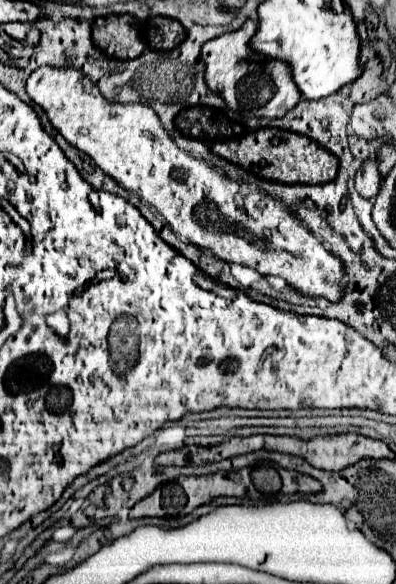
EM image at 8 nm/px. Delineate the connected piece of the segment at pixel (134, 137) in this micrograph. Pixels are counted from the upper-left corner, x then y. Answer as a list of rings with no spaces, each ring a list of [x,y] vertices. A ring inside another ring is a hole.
[[[41,66],[31,72],[27,78],[25,90],[29,98],[45,110],[49,116],[49,122],[53,128],[75,148],[85,152],[93,162],[109,174],[115,182],[119,182],[125,190],[139,194],[149,206],[153,206],[171,226],[171,230],[195,244],[197,248],[209,250],[213,256],[217,256],[223,262],[235,262],[247,268],[255,268],[263,276],[279,276],[283,278],[289,286],[299,290],[301,294],[307,296],[317,296],[325,298],[329,302],[339,302],[343,294],[343,276],[345,268],[341,258],[331,254],[329,250],[323,248],[323,244],[307,230],[301,220],[289,212],[289,210],[279,210],[273,198],[265,192],[257,192],[249,188],[245,182],[237,182],[221,172],[217,172],[215,166],[209,166],[205,160],[199,160],[191,156],[189,152],[181,150],[175,140],[165,132],[163,124],[159,122],[157,114],[153,112],[151,106],[145,104],[119,104],[119,102],[109,102],[105,100],[97,86],[83,76],[75,68],[53,68],[53,66]]]

